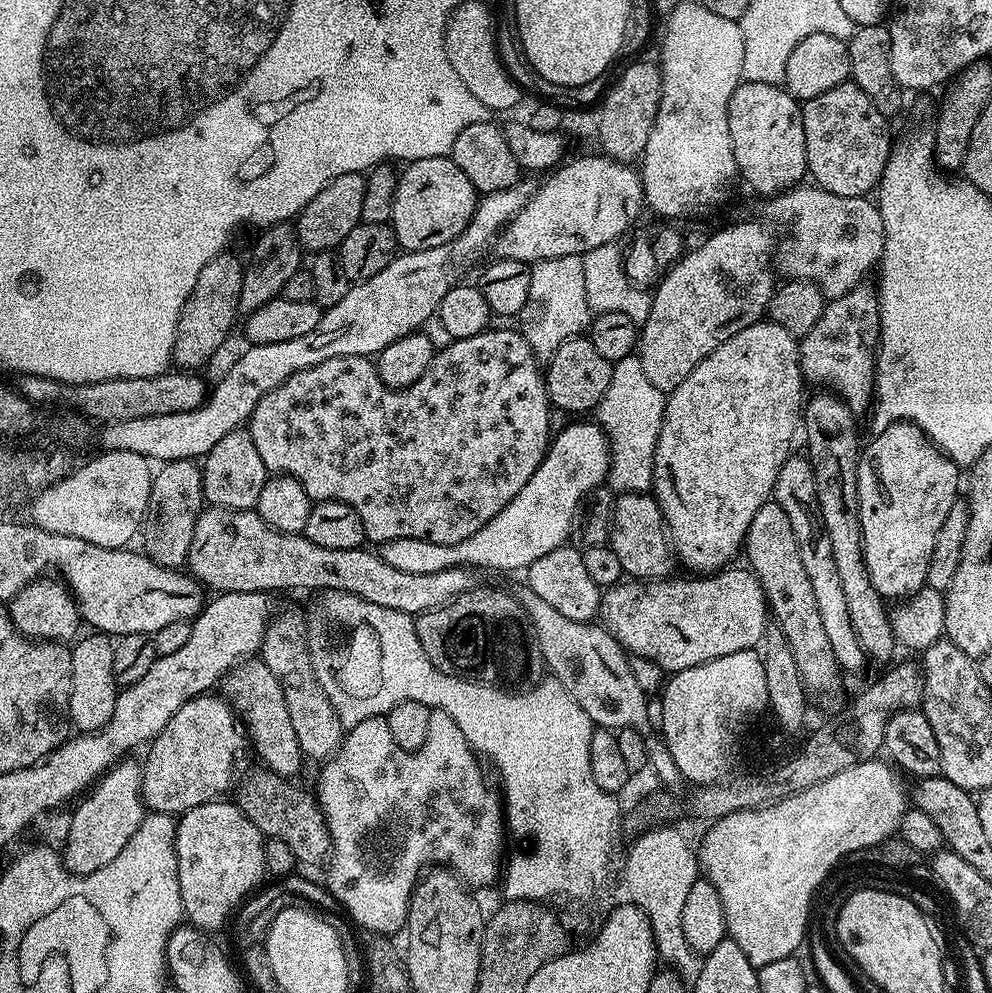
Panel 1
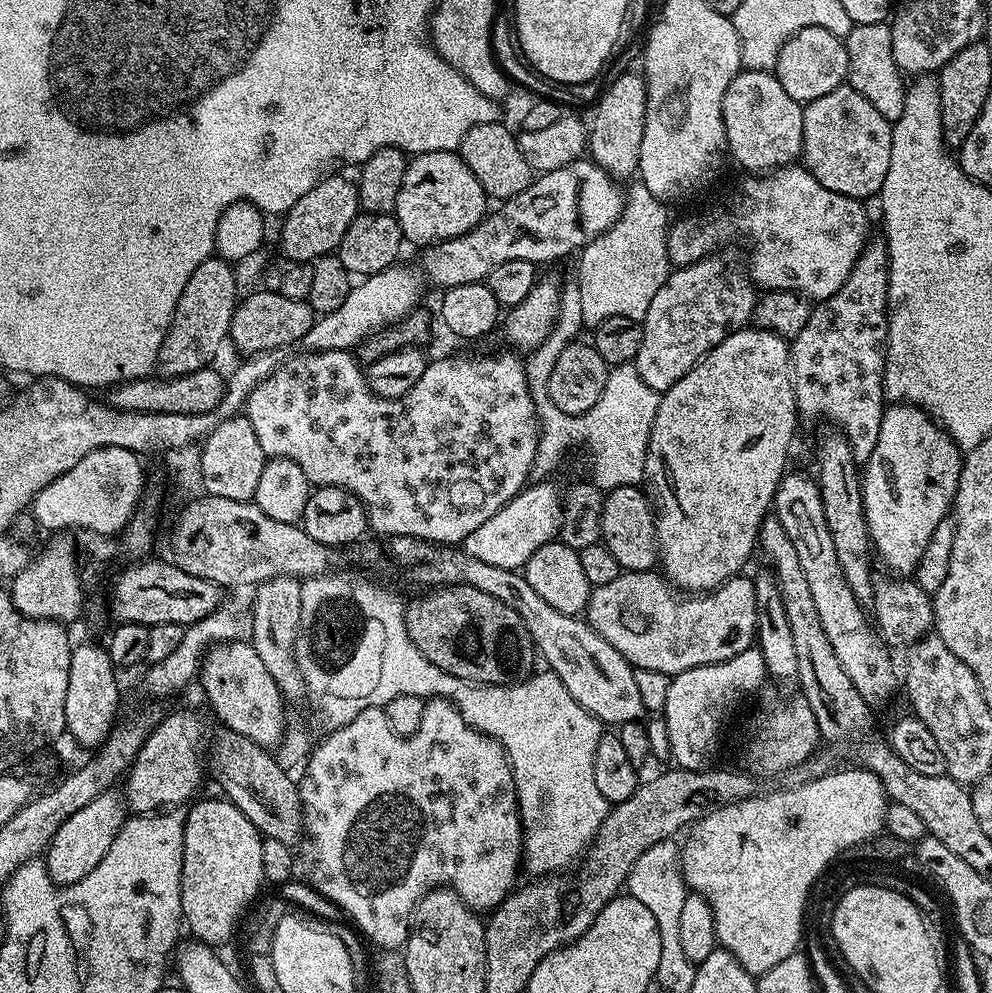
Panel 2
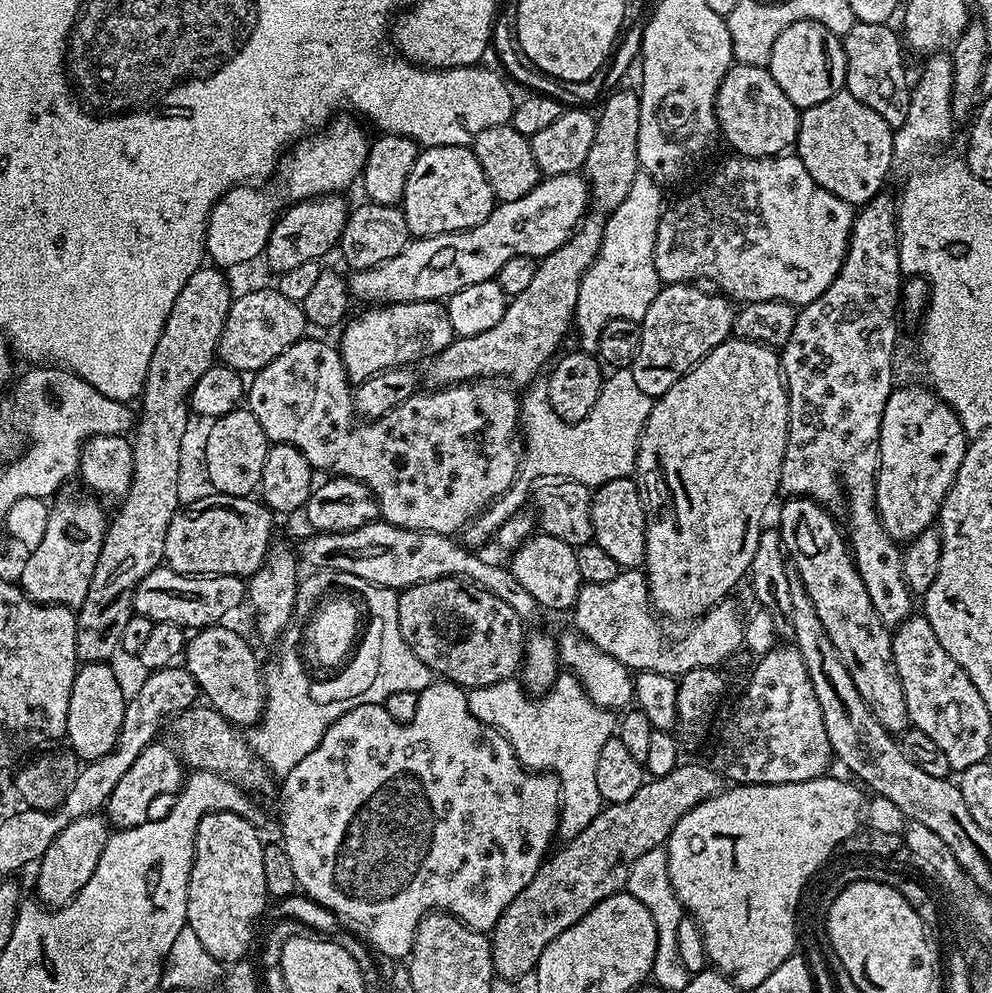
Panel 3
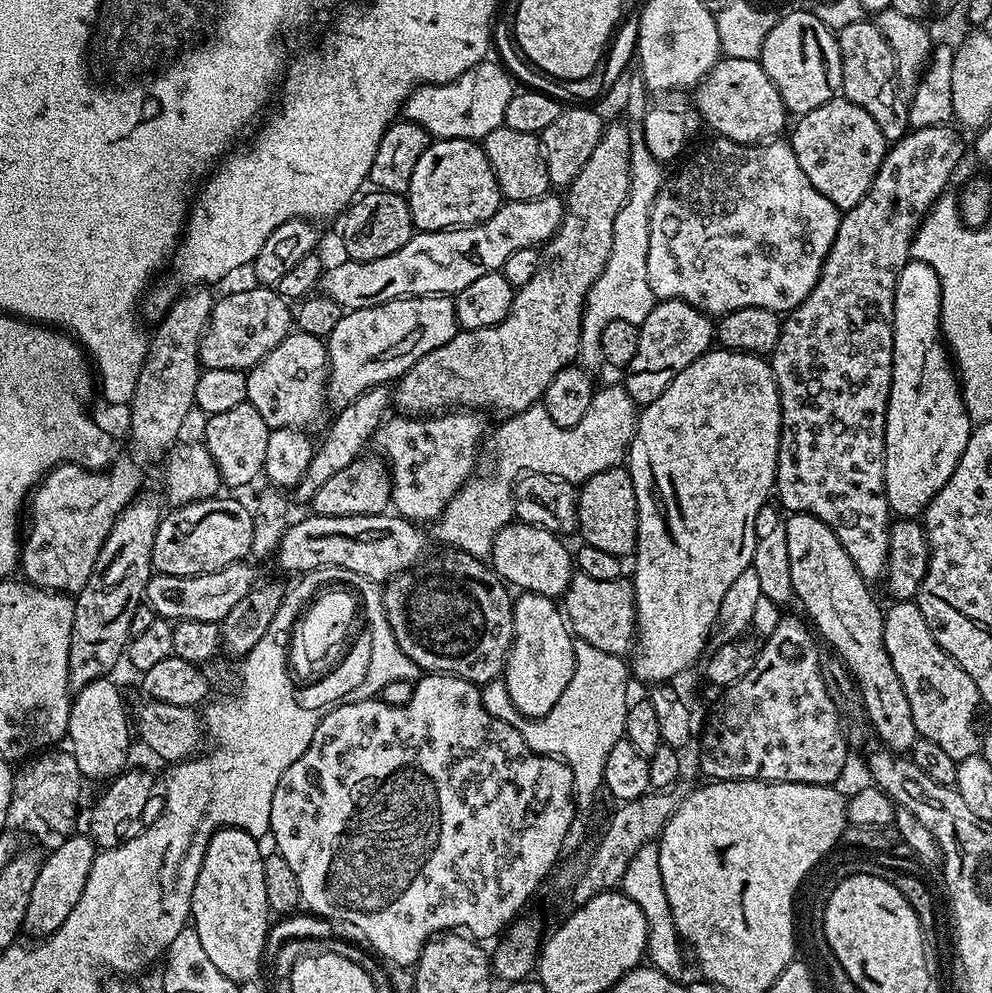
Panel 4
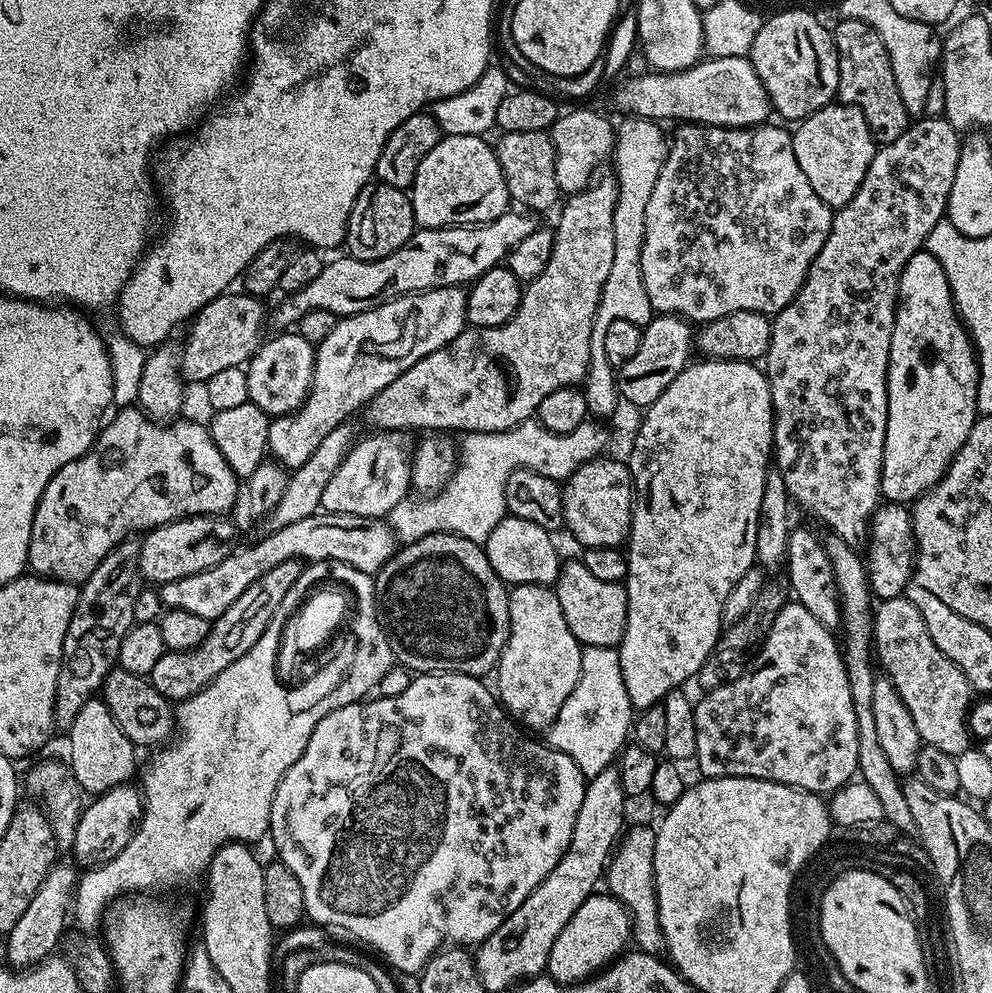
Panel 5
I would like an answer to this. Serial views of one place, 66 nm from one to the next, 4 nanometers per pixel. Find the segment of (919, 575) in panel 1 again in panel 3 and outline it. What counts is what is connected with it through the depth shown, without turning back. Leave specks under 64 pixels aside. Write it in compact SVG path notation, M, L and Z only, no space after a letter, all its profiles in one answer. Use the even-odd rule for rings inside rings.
M893 387L882 414L880 431L880 472L876 476L876 509L880 511L880 520L884 529L897 542L911 542L915 536L937 523L940 504L946 498L958 466L970 443L969 433L965 432L958 414L945 400L941 400L931 388Z

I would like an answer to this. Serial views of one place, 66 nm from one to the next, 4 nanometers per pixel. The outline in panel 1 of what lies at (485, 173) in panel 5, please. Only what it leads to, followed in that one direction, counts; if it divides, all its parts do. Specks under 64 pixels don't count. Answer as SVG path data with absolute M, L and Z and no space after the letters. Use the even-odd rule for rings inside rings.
M451 155L414 160L405 168L408 169L399 173L396 182L394 210L390 221L396 235L397 245L404 252L417 252L418 250L430 250L434 246L442 246L449 244L452 240L457 240L466 230L468 223L472 221L478 199L476 187L458 168Z

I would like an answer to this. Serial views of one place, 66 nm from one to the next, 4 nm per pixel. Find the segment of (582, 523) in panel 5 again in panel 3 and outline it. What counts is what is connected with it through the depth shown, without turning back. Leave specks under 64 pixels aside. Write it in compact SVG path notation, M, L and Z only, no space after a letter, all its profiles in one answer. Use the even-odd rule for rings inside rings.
M614 478L614 482L606 482L601 488L595 489L592 493L592 509L590 510L592 519L592 539L614 562L620 564L621 569L636 570L643 565L646 554L646 522L644 517L644 500L640 497L640 485L632 478Z

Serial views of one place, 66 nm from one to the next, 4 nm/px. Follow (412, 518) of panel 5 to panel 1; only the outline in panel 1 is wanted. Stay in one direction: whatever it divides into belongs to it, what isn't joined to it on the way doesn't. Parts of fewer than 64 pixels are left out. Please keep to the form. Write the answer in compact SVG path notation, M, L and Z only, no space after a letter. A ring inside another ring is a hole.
M581 257L539 260L531 265L531 269L528 304L522 313L522 335L537 361L546 362L556 353L558 346L562 346L562 342L573 340L591 325L594 313L586 302L586 274L582 270ZM633 354L615 361L610 390L594 409L595 423L608 437L607 487L613 493L648 492L654 478L654 454L662 430L666 394L646 378L639 355Z

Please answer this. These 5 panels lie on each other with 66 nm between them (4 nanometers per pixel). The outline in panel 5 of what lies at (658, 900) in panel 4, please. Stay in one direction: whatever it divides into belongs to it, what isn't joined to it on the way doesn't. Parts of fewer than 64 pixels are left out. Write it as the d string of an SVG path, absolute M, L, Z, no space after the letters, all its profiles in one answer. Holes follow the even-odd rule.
M640 824L637 828L629 827L623 833L622 839L616 844L607 863L607 891L622 906L632 918L632 940L635 947L651 956L660 956L665 951L662 926L658 922L658 898L654 886L654 842L656 828Z

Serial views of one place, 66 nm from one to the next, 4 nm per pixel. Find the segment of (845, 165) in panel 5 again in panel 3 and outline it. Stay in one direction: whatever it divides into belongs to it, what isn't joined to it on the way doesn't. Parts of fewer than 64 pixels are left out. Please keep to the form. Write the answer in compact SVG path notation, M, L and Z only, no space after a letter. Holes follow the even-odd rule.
M842 90L834 94L834 98L826 98L826 102L818 102L818 106L810 106L801 111L794 152L799 156L802 166L810 170L810 178L814 178L822 190L830 190L830 194L842 198L842 202L847 204L863 206L885 191L888 171L894 165L893 135L893 128L879 114L874 114L870 106L862 106L854 94Z

